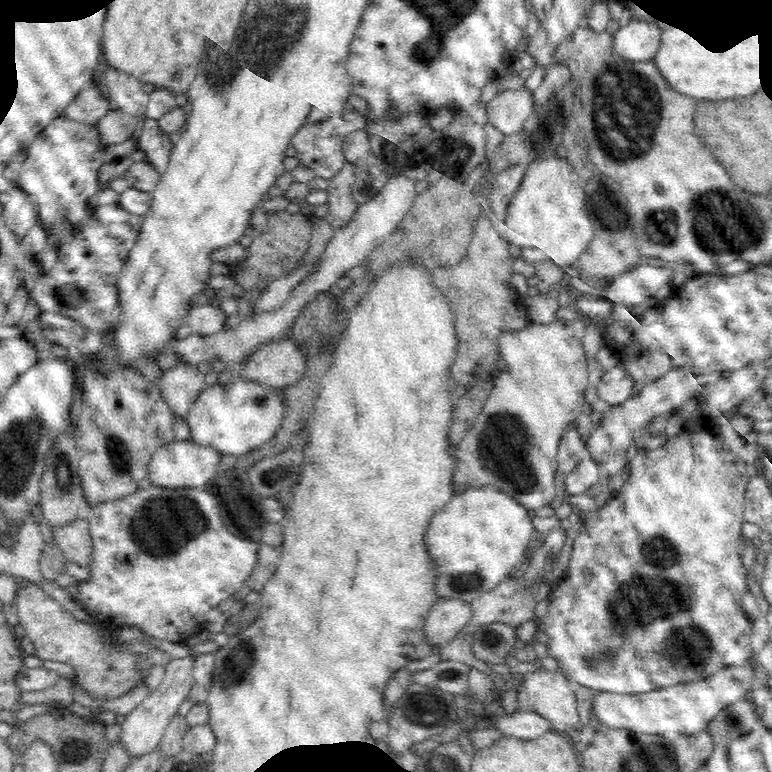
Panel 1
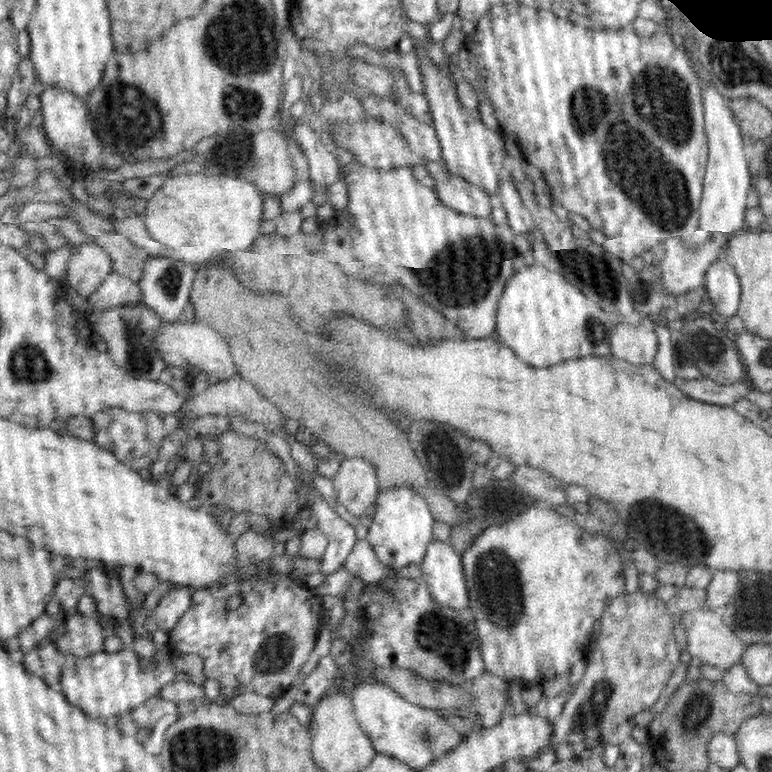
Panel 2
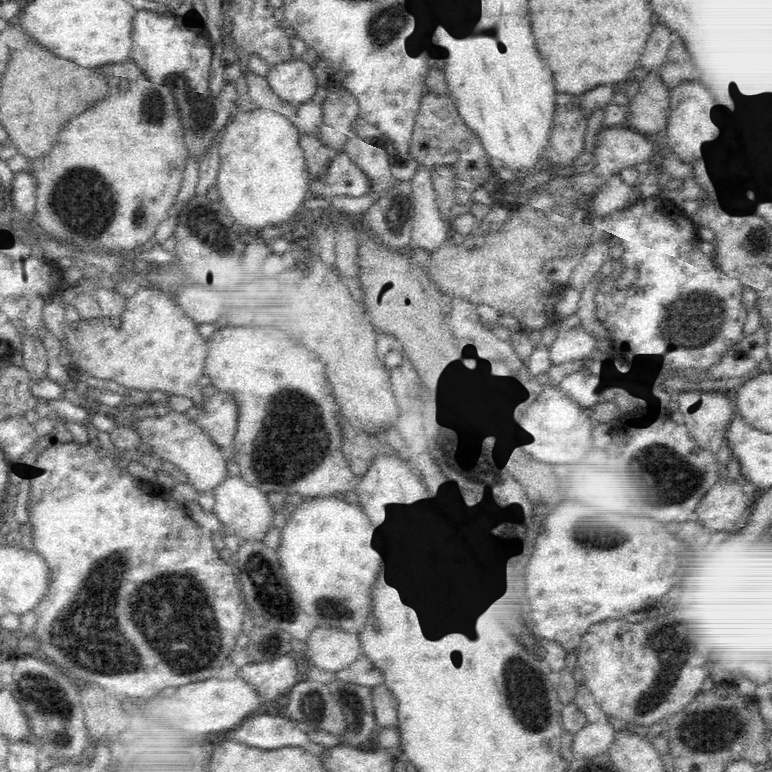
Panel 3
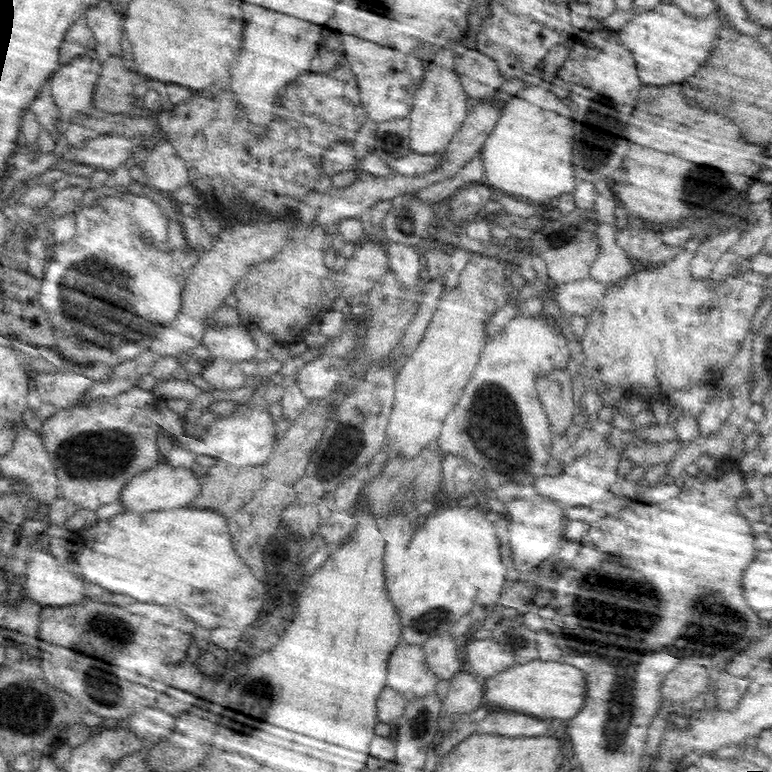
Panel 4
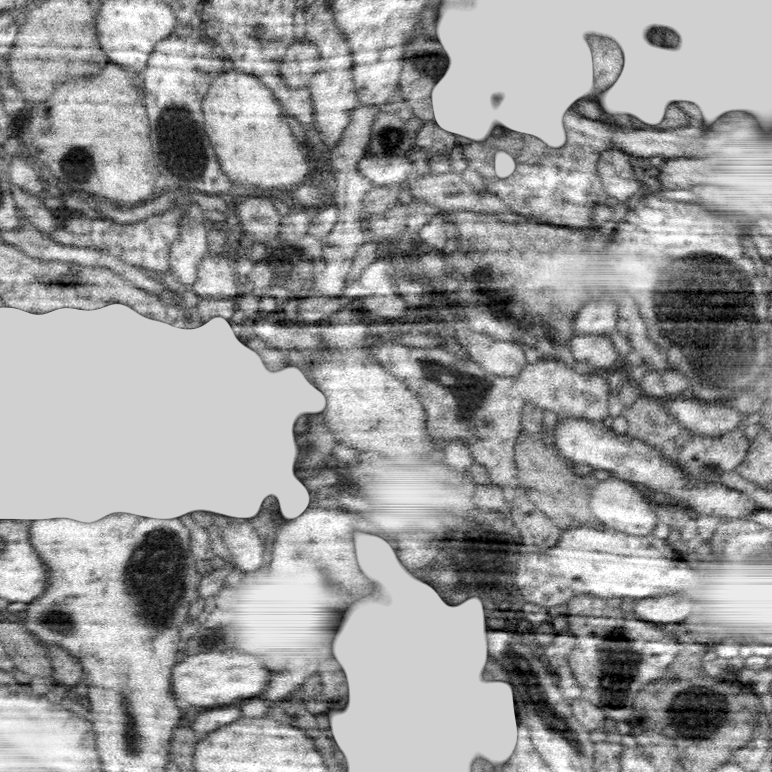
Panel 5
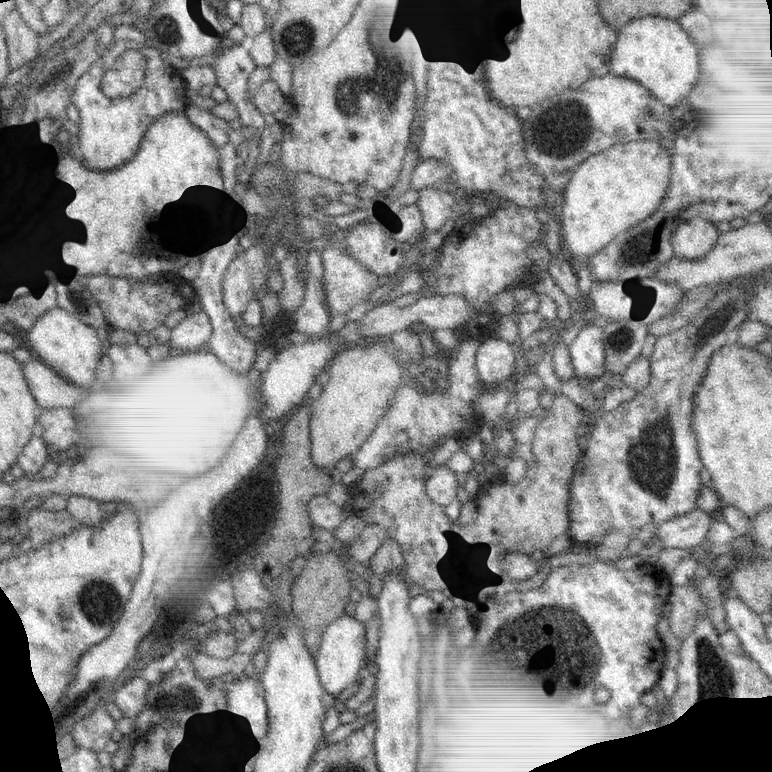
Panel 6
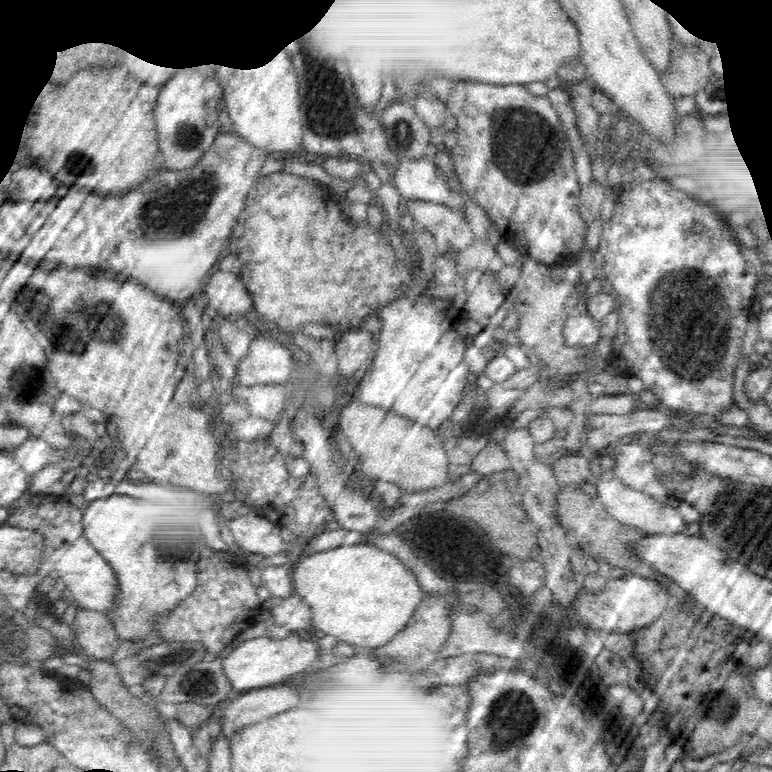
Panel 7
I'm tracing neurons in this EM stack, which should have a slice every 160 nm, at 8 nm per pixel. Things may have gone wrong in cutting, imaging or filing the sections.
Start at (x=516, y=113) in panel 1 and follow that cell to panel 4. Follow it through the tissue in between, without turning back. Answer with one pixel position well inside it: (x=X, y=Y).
(x=477, y=72)

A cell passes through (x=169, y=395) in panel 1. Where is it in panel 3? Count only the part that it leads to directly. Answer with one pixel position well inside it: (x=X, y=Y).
(x=585, y=387)

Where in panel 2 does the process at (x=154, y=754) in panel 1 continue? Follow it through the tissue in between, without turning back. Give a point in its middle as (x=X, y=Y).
(x=765, y=663)

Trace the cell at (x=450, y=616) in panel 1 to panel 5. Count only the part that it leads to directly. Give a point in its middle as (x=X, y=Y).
(x=301, y=666)

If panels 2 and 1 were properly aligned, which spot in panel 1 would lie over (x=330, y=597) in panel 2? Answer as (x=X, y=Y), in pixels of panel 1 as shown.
(x=135, y=335)

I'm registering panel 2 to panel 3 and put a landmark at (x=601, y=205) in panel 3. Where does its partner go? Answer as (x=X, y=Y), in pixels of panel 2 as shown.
(x=172, y=596)

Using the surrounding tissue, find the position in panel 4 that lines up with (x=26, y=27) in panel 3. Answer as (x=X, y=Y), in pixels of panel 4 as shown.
(x=745, y=50)

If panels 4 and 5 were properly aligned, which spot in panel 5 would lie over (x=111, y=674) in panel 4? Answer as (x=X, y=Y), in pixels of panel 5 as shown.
(x=614, y=675)

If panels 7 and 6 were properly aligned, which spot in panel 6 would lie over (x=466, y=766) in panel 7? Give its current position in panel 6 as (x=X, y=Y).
(x=27, y=564)

